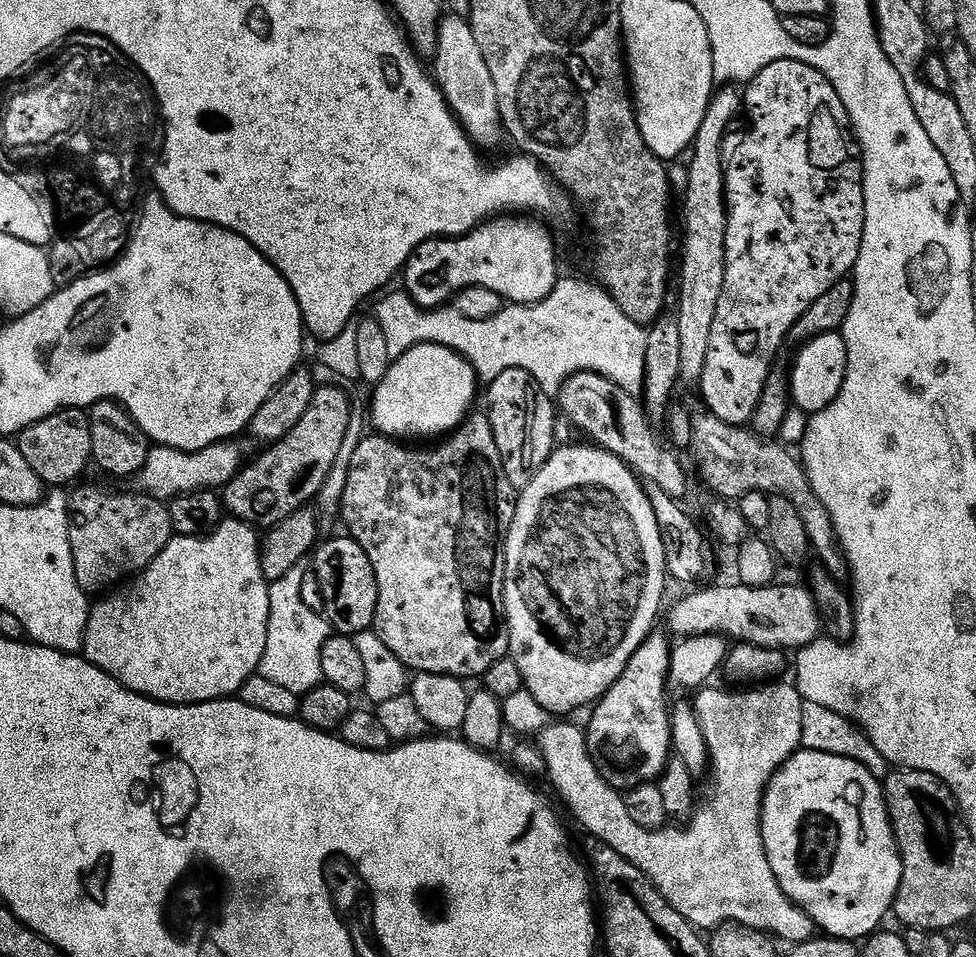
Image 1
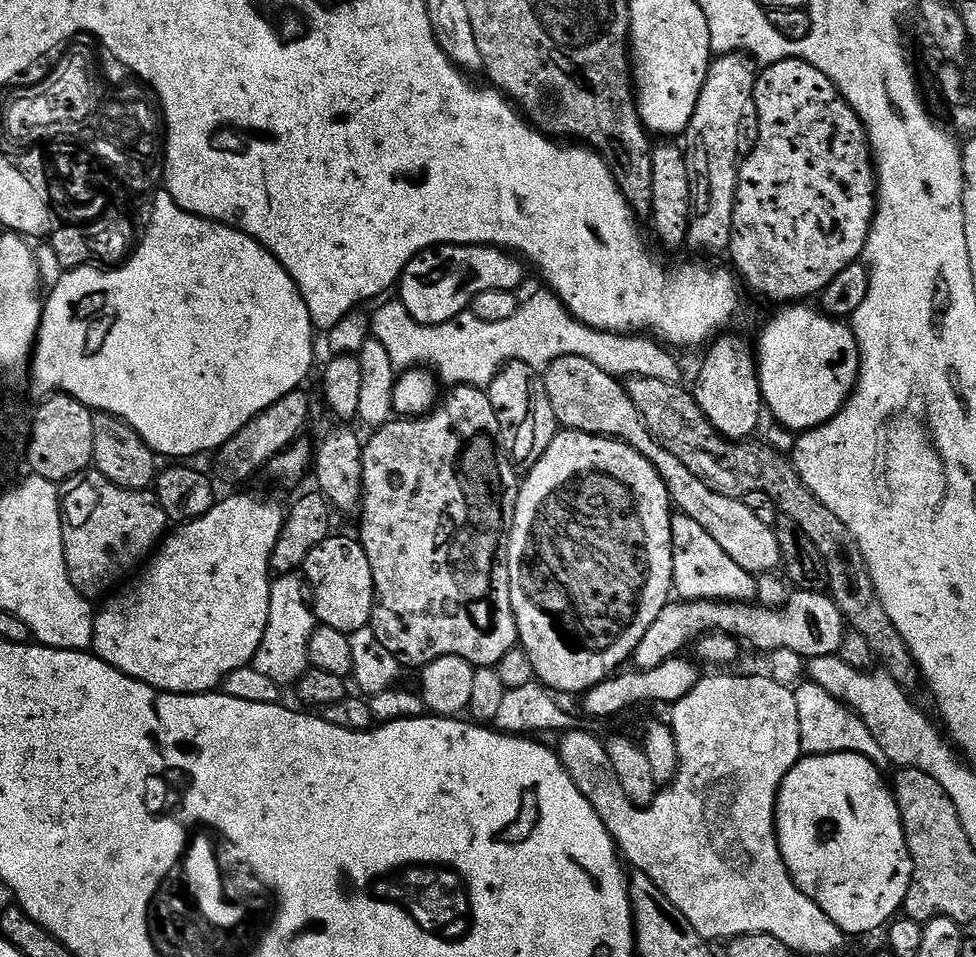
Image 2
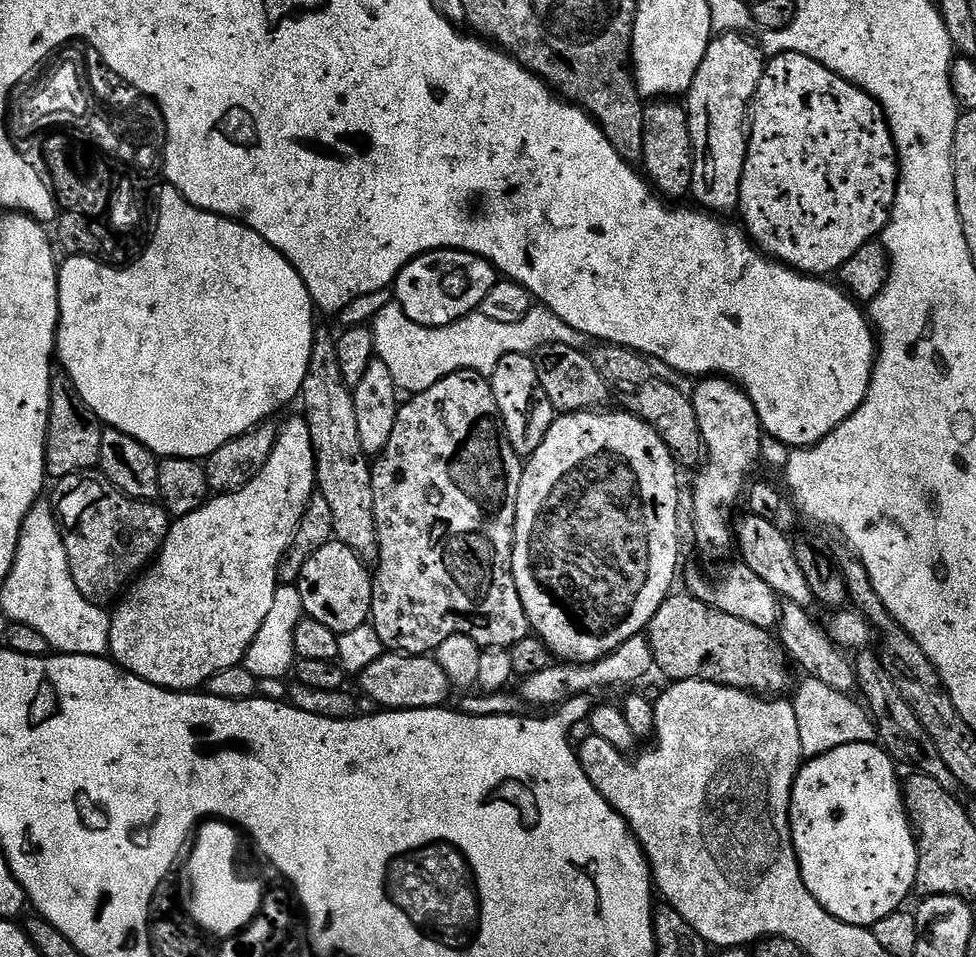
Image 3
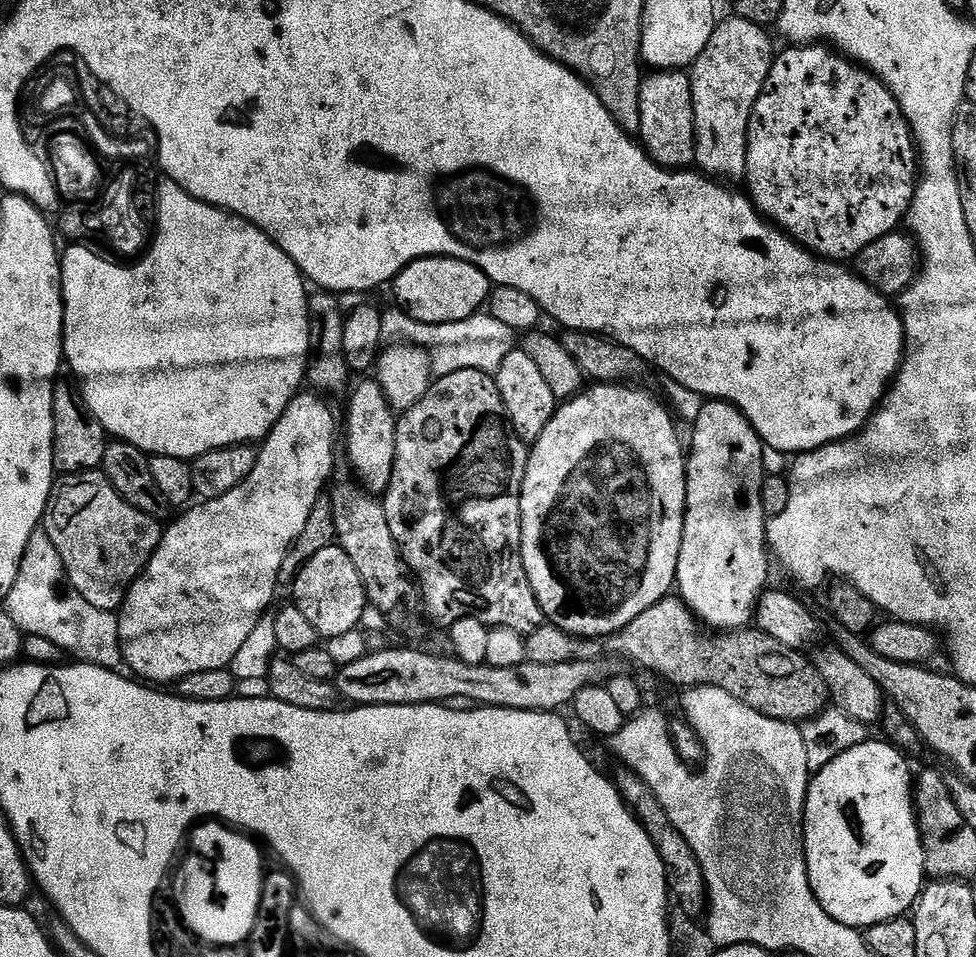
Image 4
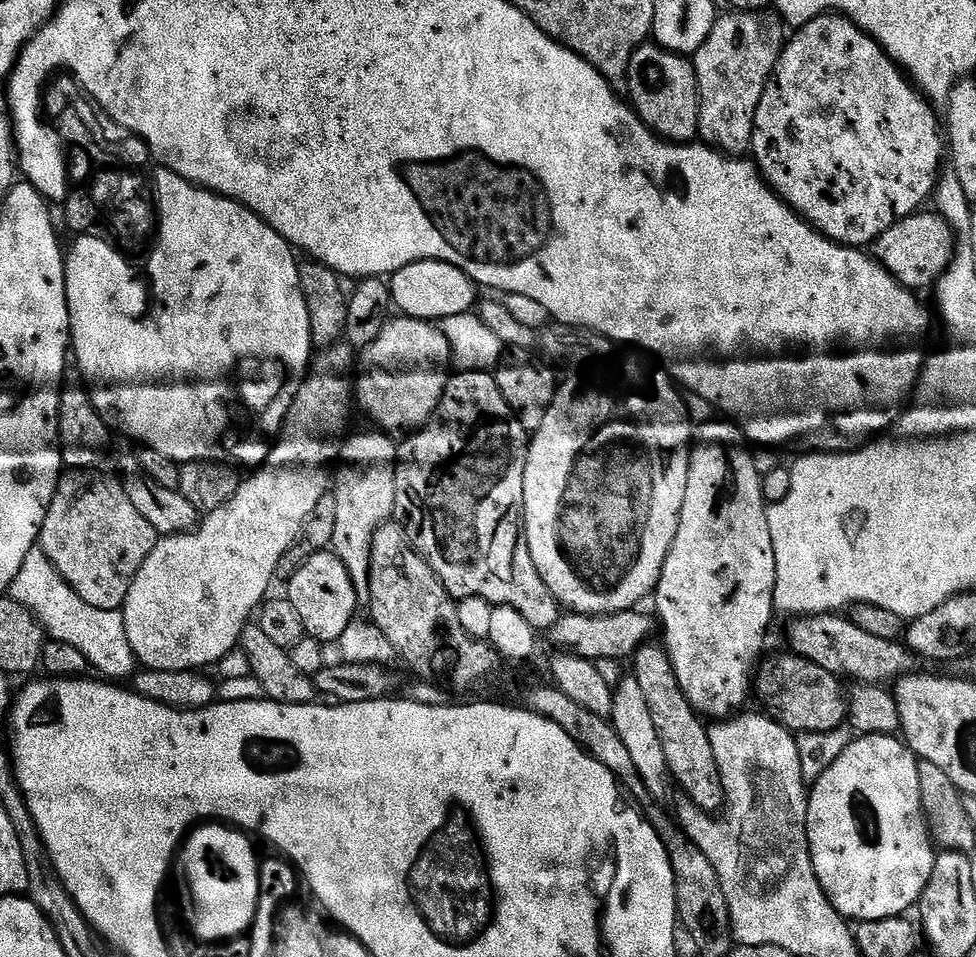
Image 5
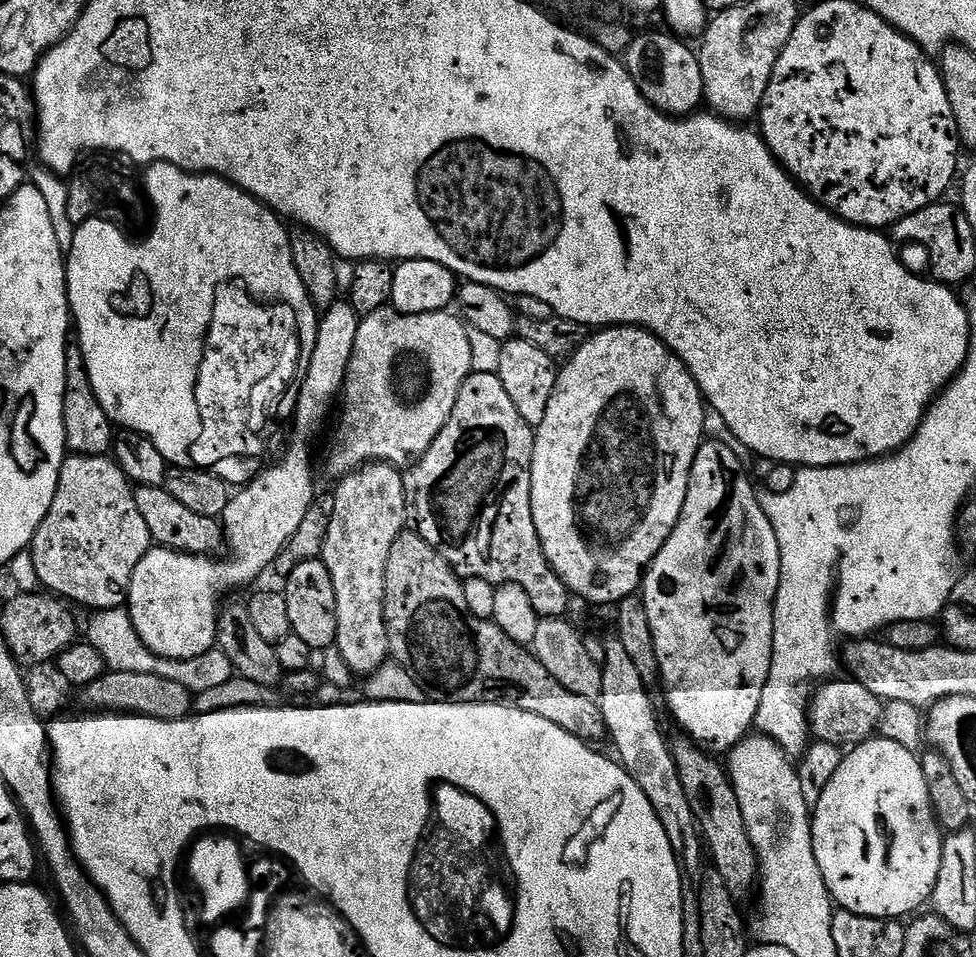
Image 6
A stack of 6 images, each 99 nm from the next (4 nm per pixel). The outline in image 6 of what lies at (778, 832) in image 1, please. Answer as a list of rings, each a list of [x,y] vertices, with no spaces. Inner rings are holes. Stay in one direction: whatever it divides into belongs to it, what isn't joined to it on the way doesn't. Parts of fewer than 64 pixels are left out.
[[[871,738],[863,744],[857,744],[843,757],[841,765],[827,783],[816,806],[811,809],[810,815],[812,817],[814,858],[818,858],[818,867],[822,878],[825,879],[830,896],[843,911],[863,916],[905,918],[904,916],[911,917],[919,913],[923,909],[920,907],[923,904],[925,907],[931,901],[932,891],[938,882],[938,866],[942,866],[944,836],[940,825],[936,823],[936,815],[930,802],[930,790],[926,790],[926,778],[922,774],[920,756],[917,753],[906,750],[906,746],[898,746],[898,742],[890,742],[883,738]]]

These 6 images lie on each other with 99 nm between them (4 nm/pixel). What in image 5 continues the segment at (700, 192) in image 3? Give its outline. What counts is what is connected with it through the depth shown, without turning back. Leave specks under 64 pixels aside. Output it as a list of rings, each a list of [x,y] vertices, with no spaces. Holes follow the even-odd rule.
[[[768,10],[763,12],[729,11],[724,15],[717,19],[706,42],[702,42],[702,46],[694,54],[700,91],[699,139],[709,148],[715,148],[728,156],[743,157],[752,147],[752,135],[756,129],[756,111],[762,102],[762,94],[766,90],[772,71],[776,68],[776,63],[784,52],[786,25],[779,15]]]

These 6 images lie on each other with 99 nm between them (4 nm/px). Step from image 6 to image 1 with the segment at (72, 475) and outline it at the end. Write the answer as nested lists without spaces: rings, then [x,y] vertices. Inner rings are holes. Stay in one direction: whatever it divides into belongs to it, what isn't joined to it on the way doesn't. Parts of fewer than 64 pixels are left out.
[[[79,488],[70,496],[74,572],[84,592],[104,594],[143,572],[158,554],[162,554],[162,550],[166,550],[174,535],[172,516],[165,501],[139,491],[107,492],[104,488]]]

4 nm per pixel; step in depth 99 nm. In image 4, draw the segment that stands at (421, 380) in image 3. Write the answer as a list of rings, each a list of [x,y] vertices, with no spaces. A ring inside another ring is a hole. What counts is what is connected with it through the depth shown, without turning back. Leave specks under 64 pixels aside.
[[[390,310],[384,312],[384,331],[392,332],[401,341],[414,344],[417,348],[424,349],[428,354],[428,359],[432,362],[433,373],[437,377],[446,374],[454,374],[458,370],[482,370],[489,374],[500,371],[502,362],[506,354],[514,350],[517,343],[517,333],[513,332],[506,322],[498,322],[490,314],[477,314],[466,318],[462,322],[446,322],[445,324],[423,324],[412,319],[403,310]]]

